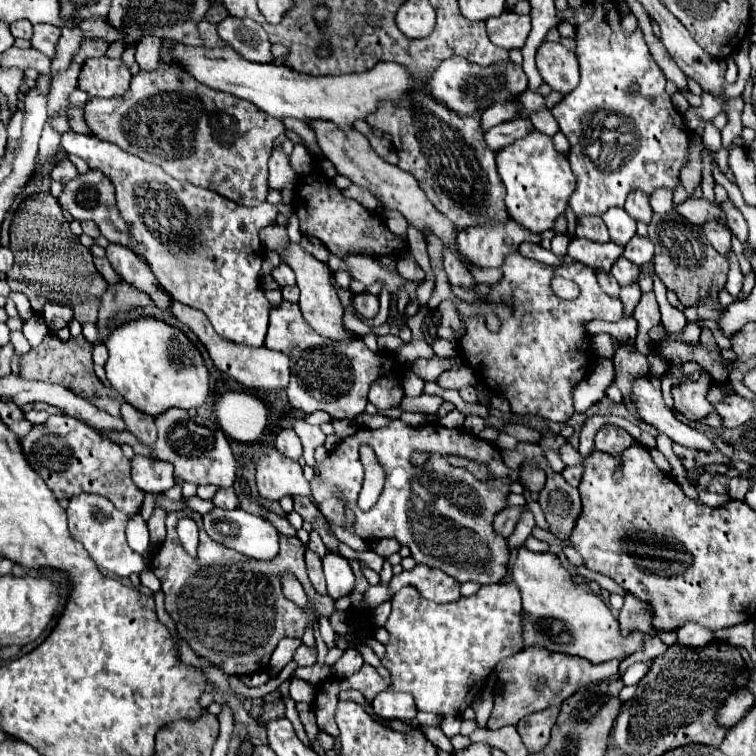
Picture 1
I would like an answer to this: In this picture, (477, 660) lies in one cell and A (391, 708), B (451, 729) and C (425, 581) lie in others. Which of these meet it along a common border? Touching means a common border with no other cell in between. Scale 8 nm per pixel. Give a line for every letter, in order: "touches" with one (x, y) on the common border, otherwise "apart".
A: touches (409, 693)
B: touches (451, 714)
C: touches (424, 597)

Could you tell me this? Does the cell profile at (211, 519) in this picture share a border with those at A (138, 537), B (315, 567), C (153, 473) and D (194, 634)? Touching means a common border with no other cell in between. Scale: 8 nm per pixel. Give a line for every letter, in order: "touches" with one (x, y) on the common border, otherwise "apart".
A: apart
B: apart
C: apart
D: touches (236, 549)

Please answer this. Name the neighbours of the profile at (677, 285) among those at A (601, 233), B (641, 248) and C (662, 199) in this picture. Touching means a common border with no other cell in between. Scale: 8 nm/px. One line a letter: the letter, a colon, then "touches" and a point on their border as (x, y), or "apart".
A: apart
B: touches (653, 245)
C: touches (662, 213)

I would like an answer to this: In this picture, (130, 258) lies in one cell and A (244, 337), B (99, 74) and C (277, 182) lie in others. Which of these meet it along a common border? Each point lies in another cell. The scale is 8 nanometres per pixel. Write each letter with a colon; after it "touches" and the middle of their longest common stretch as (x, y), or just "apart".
A: touches (158, 281)
B: apart
C: apart

